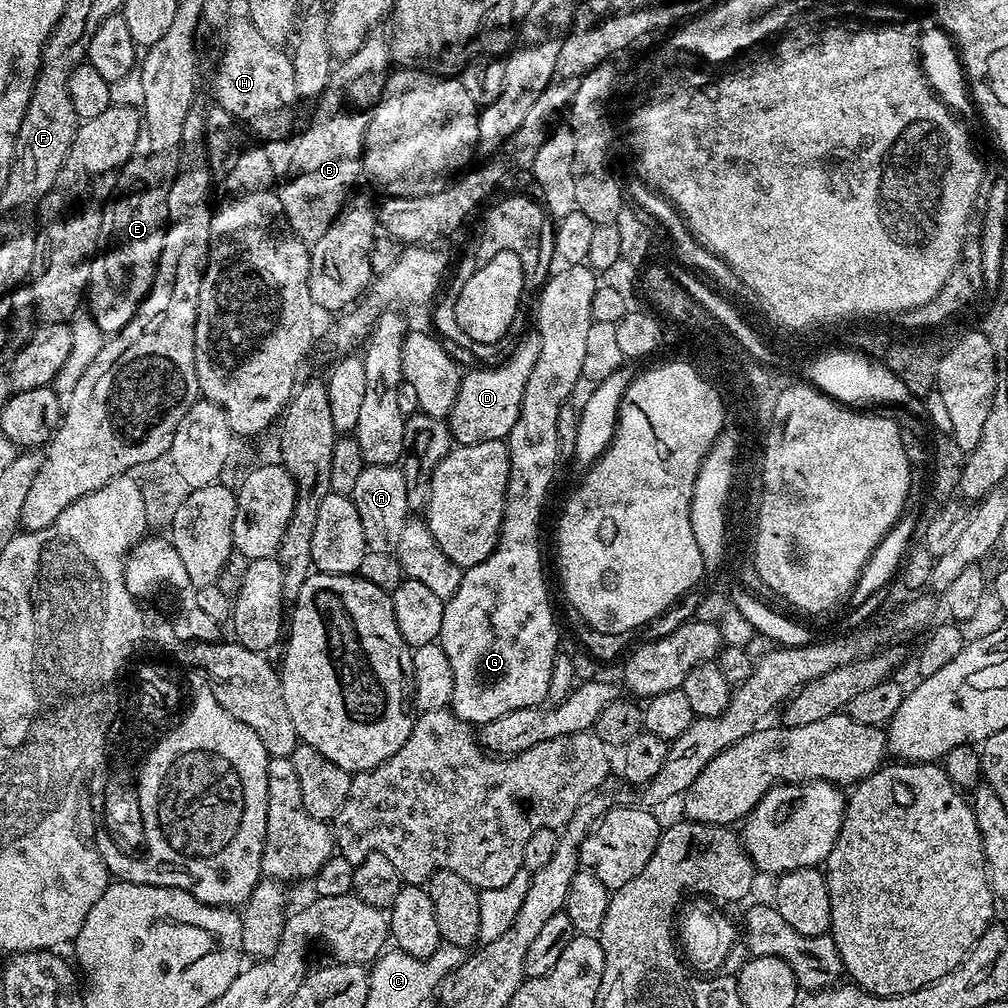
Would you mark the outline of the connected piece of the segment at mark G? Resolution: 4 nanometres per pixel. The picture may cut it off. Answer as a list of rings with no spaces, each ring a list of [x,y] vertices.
[[[587,263],[570,264],[559,269],[544,284],[544,289],[540,292],[540,301],[536,304],[536,324],[535,331],[540,333],[540,353],[538,362],[534,362],[534,370],[530,370],[530,378],[526,382],[526,390],[522,394],[522,406],[518,414],[518,422],[510,430],[506,437],[508,455],[510,456],[510,474],[508,475],[508,493],[504,503],[504,521],[500,527],[500,537],[496,543],[496,548],[486,559],[478,562],[474,566],[463,569],[458,590],[444,601],[444,613],[442,614],[442,628],[438,643],[446,654],[450,662],[450,670],[454,674],[454,690],[452,691],[452,702],[450,711],[459,720],[473,726],[479,726],[490,722],[494,718],[502,718],[502,714],[510,714],[510,710],[522,710],[523,708],[535,708],[543,705],[548,700],[550,690],[550,674],[554,669],[554,662],[560,647],[560,632],[556,629],[556,616],[552,613],[552,604],[548,601],[548,584],[544,581],[544,564],[540,561],[540,511],[544,508],[544,499],[548,496],[548,487],[552,484],[552,479],[556,476],[556,466],[558,466],[558,410],[560,405],[569,403],[573,399],[572,391],[576,388],[576,383],[582,380],[582,358],[586,355],[586,334],[592,325],[592,303],[594,294],[598,287],[597,273],[588,267]]]

